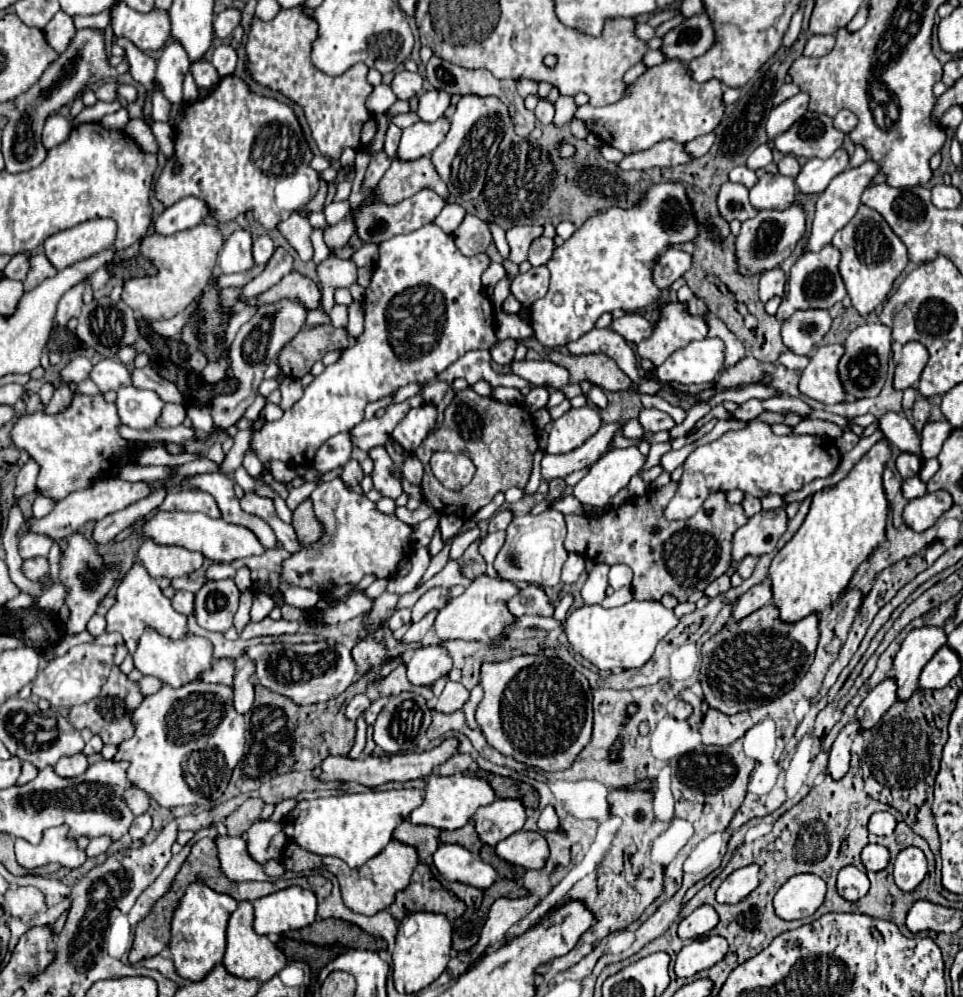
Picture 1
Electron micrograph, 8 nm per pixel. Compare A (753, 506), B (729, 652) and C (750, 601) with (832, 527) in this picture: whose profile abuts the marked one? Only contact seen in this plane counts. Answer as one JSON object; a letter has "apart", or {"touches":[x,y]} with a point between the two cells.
{"A":"apart","B":{"touches":[795,620]},"C":{"touches":[771,589]}}

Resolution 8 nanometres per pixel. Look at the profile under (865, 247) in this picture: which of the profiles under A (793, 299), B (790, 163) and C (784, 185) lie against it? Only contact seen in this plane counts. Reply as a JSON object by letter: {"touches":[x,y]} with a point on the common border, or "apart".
{"A":{"touches":[838,267]},"B":"apart","C":"apart"}

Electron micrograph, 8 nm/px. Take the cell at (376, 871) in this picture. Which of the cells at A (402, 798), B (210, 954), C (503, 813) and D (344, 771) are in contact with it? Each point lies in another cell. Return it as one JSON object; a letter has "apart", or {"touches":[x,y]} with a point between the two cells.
{"A":{"touches":[357,866]},"B":"apart","C":"apart","D":"apart"}

